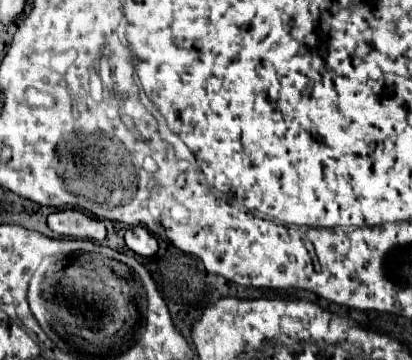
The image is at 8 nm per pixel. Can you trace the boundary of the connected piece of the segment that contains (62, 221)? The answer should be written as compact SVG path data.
M54 211L48 215L48 227L58 233L60 237L72 237L72 239L86 239L100 243L106 237L106 227L100 219L88 217L80 211Z

